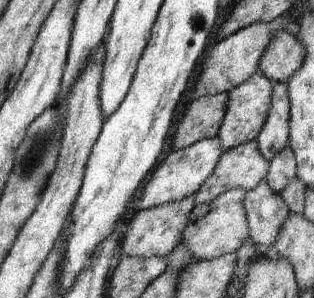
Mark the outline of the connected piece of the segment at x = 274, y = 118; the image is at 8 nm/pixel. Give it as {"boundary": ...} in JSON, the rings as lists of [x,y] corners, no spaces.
{"boundary":[[[274,83],[272,87],[272,107],[266,123],[258,135],[257,143],[260,154],[271,161],[289,146],[290,141],[290,99],[286,84]]]}

